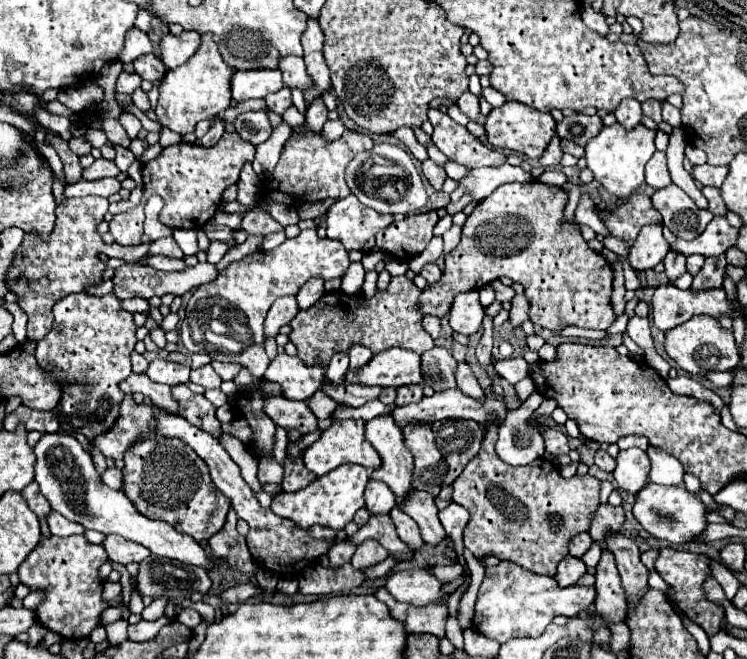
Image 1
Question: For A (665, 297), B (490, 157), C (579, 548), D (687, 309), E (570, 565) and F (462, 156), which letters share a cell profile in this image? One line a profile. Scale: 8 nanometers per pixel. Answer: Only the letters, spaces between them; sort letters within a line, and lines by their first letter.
A D
B F
C
E

